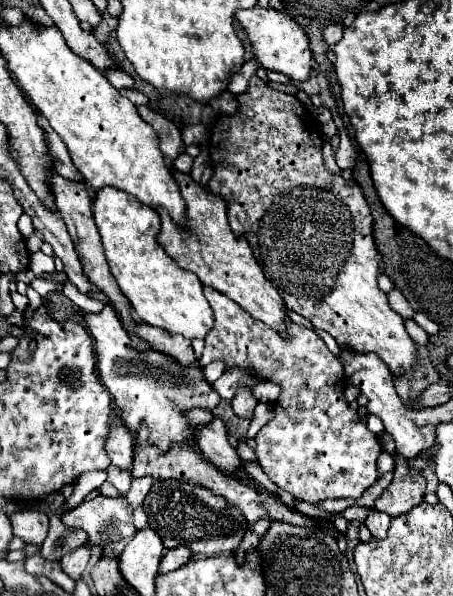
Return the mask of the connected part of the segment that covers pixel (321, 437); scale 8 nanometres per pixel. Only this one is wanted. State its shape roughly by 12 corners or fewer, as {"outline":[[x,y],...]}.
{"outline":[[221,292],[199,364],[281,386],[263,472],[311,504],[361,498],[381,446],[313,330],[289,338]]}

